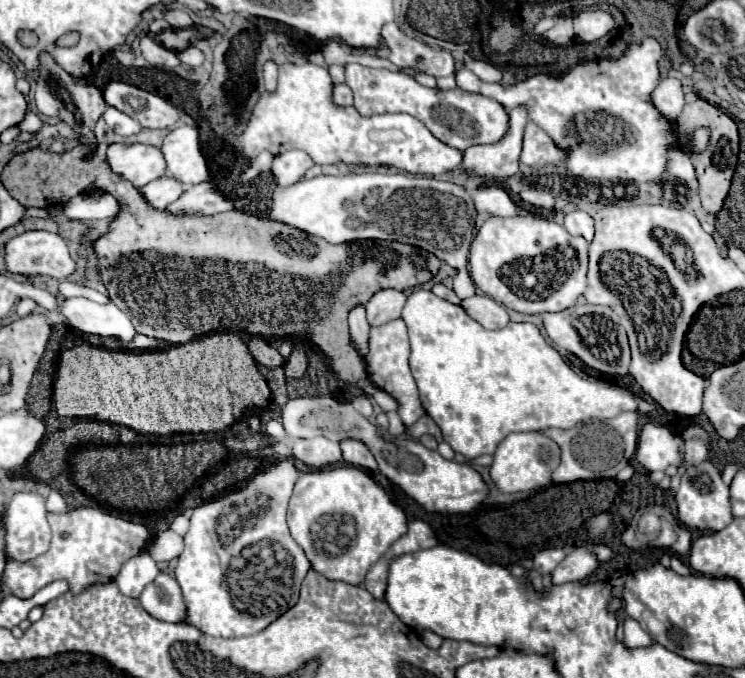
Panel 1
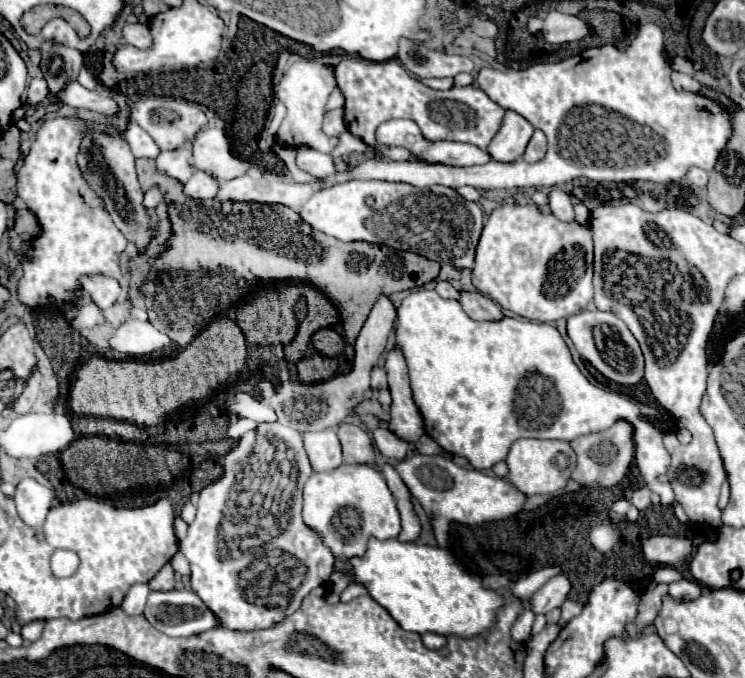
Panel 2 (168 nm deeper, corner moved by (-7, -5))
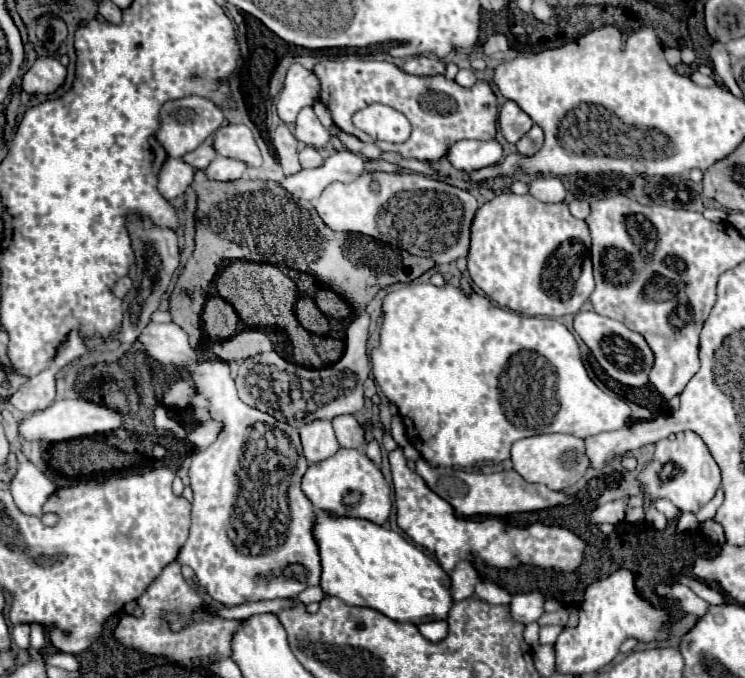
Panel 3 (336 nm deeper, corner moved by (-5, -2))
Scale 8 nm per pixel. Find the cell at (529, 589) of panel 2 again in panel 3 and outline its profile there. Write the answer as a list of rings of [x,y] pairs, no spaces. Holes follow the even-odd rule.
[[[480,581],[476,585],[476,595],[490,605],[508,605],[510,603],[510,593],[490,581]]]

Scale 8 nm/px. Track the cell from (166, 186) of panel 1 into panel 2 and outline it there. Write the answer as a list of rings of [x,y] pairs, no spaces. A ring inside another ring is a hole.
[[[194,172],[192,178],[184,184],[184,194],[192,200],[206,200],[206,198],[214,198],[218,190],[218,182],[214,178],[210,178],[204,172]]]

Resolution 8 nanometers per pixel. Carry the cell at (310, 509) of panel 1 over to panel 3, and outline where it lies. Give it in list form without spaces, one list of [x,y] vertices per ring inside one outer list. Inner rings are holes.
[[[338,449],[334,457],[314,463],[302,477],[302,491],[316,509],[326,509],[334,515],[360,517],[382,525],[392,509],[390,485],[382,471],[358,449]]]

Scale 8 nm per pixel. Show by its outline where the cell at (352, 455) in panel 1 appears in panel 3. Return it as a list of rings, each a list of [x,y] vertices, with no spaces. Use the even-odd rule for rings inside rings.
[[[338,415],[332,419],[336,437],[340,447],[350,447],[350,449],[362,449],[366,445],[364,441],[364,429],[352,415]]]

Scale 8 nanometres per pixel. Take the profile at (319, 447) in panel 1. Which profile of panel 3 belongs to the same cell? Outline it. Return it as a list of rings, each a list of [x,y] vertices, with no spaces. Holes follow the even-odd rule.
[[[326,419],[312,421],[310,425],[302,425],[300,437],[302,437],[302,447],[304,447],[304,457],[308,463],[324,461],[340,449],[332,423]]]

